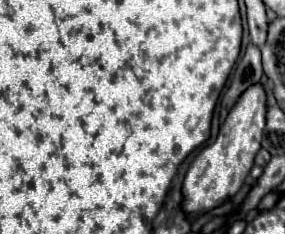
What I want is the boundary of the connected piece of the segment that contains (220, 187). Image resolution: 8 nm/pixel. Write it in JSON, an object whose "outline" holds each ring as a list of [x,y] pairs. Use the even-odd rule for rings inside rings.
{"outline":[[[254,83],[238,97],[234,107],[230,109],[226,121],[220,127],[216,141],[206,145],[192,161],[182,185],[182,193],[184,193],[182,207],[188,215],[210,211],[240,191],[246,175],[254,165],[254,155],[260,149],[264,125],[266,125],[266,91],[262,83]]]}

